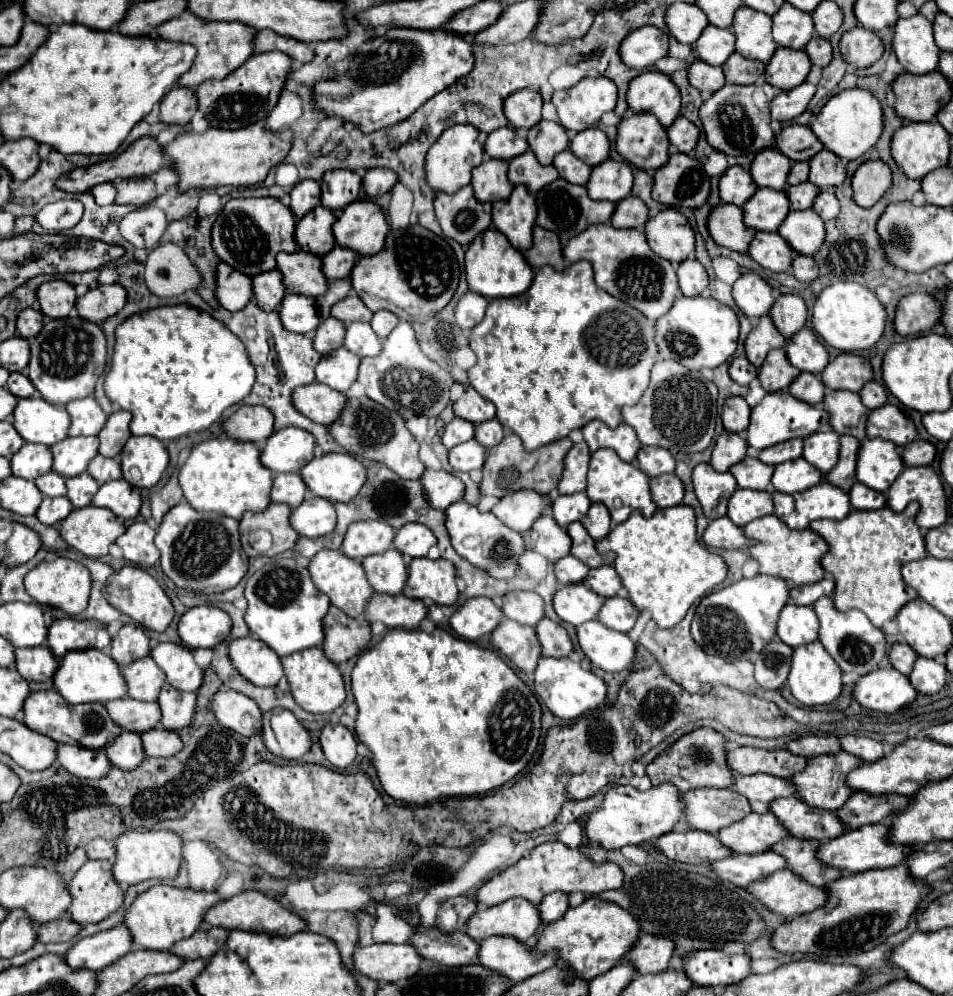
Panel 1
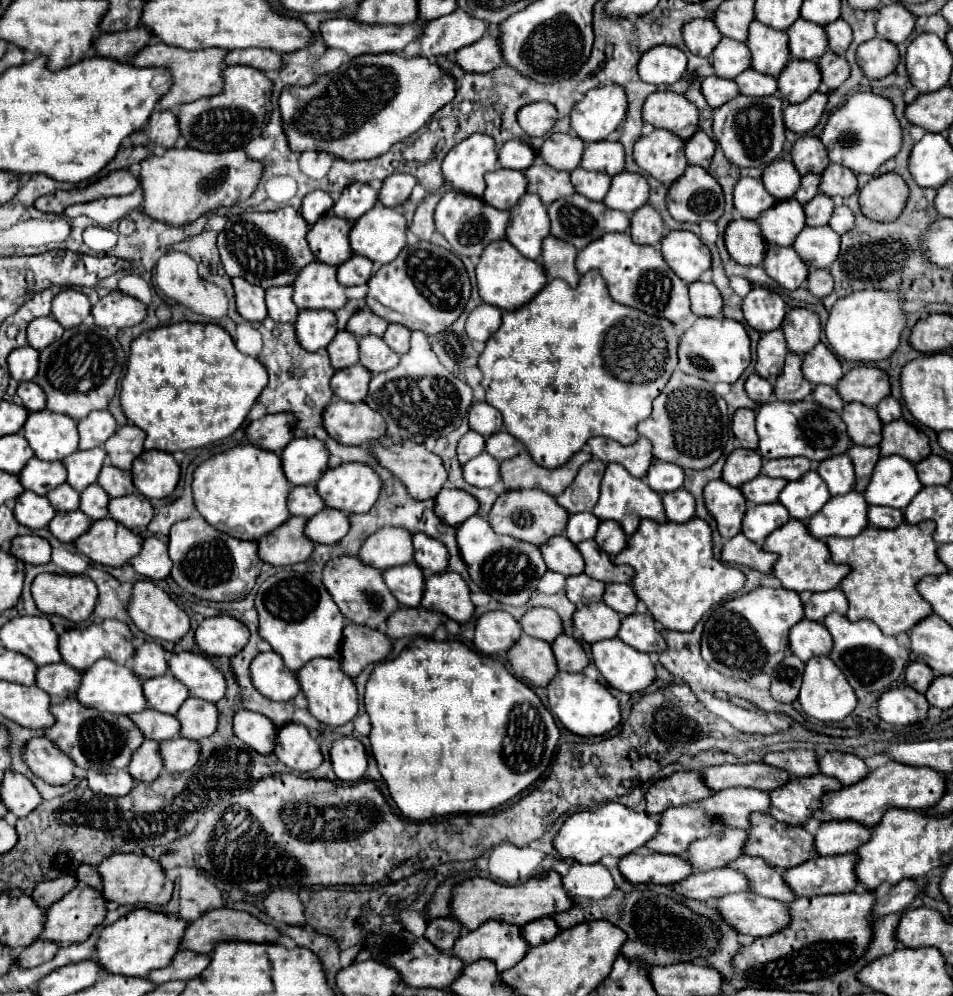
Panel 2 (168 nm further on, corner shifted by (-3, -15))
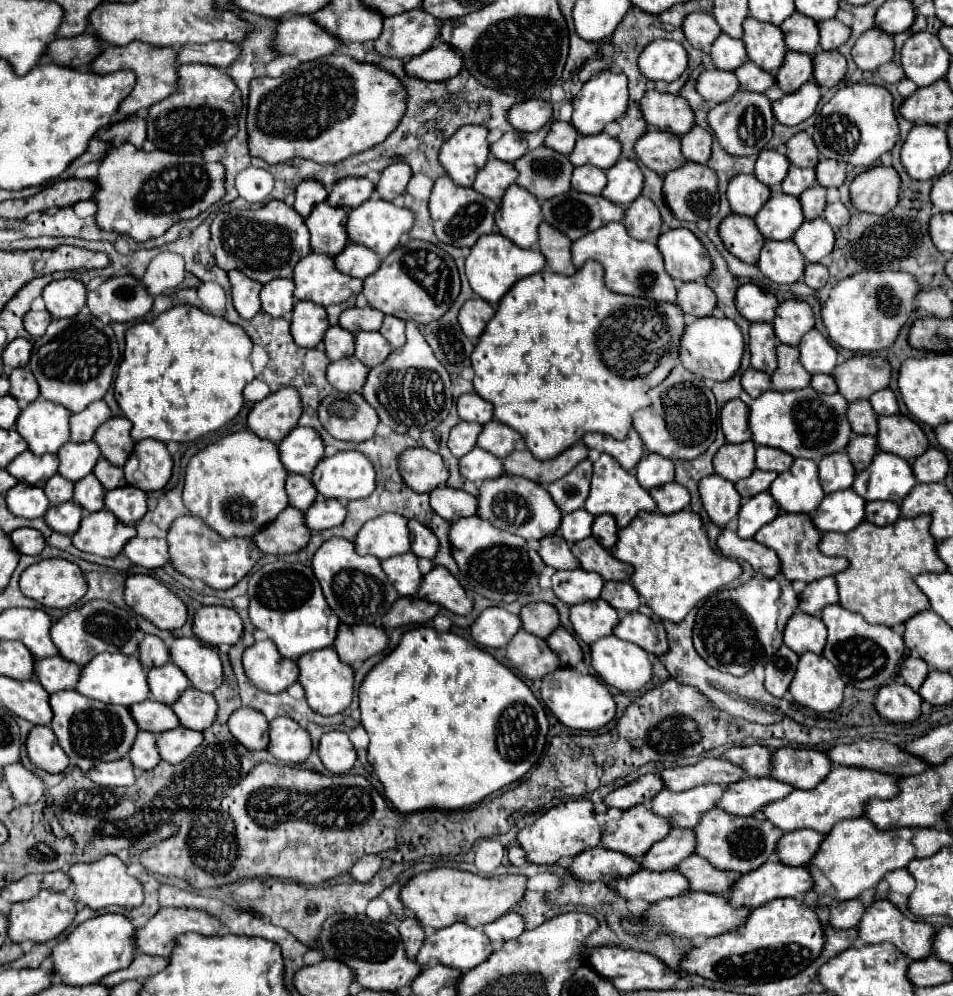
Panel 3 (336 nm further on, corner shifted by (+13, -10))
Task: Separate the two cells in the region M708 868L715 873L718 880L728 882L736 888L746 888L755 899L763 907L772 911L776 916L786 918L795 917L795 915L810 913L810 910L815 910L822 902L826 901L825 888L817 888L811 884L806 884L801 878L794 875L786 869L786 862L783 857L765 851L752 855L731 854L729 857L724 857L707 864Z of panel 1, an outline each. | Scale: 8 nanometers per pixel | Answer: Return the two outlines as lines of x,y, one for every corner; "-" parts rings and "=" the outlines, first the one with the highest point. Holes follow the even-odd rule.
765,851
752,855
731,854
707,864
708,868
715,873
718,880
728,882
736,888
746,888
750,882
763,878
770,873
776,873
786,868
786,862
783,857
=
786,868
750,882
746,889
763,907
786,918
810,913
826,901
825,888
806,884

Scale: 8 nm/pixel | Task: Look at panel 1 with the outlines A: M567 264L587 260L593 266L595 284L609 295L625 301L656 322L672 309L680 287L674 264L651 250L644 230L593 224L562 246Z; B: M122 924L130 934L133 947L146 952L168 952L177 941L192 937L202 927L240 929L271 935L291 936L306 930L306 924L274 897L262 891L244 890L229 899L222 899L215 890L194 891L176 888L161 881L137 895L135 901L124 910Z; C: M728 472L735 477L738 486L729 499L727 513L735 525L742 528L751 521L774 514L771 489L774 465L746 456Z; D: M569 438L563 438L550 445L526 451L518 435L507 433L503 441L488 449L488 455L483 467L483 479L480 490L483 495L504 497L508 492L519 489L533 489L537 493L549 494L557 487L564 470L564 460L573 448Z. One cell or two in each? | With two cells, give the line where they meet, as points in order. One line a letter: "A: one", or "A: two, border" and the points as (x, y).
A: one
B: two, border (222, 899), (202, 914), (201, 923), (203, 926)
C: two, border (738, 488), (754, 489), (770, 489)
D: one

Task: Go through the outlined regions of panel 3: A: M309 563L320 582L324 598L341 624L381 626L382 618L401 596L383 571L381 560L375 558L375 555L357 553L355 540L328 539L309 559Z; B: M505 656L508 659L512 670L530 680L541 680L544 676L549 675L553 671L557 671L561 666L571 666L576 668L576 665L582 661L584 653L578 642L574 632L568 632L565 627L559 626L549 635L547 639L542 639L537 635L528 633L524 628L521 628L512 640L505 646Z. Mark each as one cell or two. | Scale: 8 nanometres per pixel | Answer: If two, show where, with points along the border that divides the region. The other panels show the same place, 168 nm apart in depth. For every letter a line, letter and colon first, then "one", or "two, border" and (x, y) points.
A: one
B: two, border (546, 639), (547, 645), (558, 657), (561, 665)

